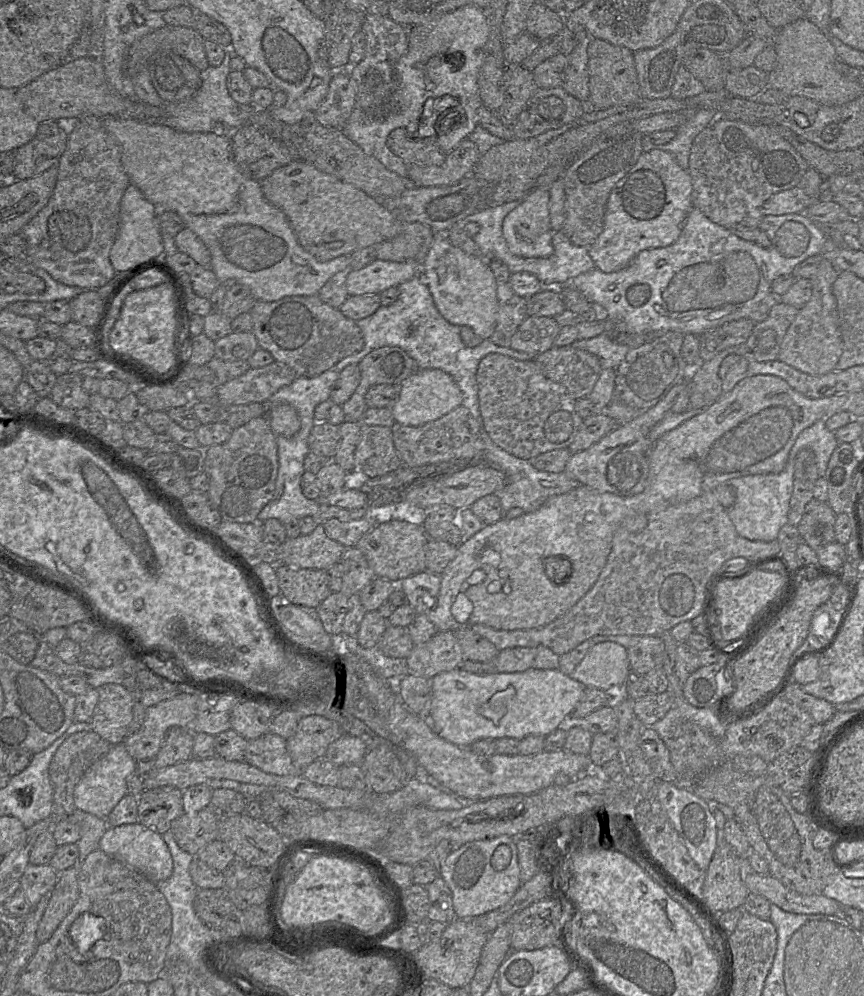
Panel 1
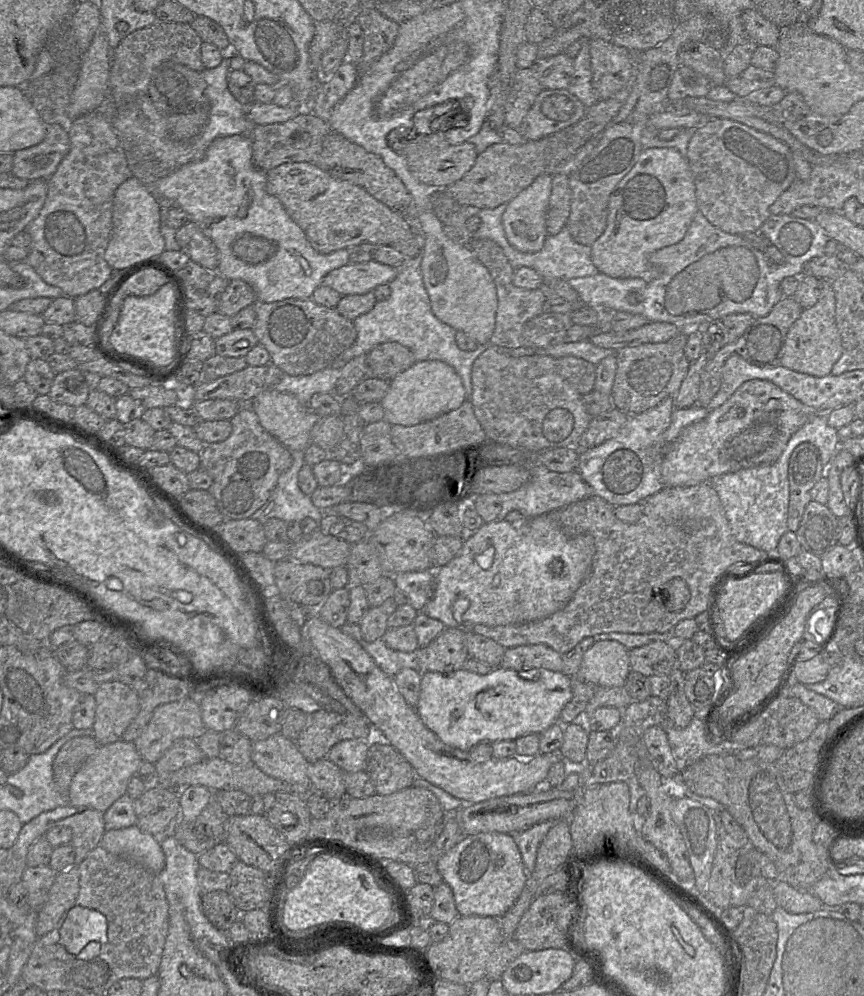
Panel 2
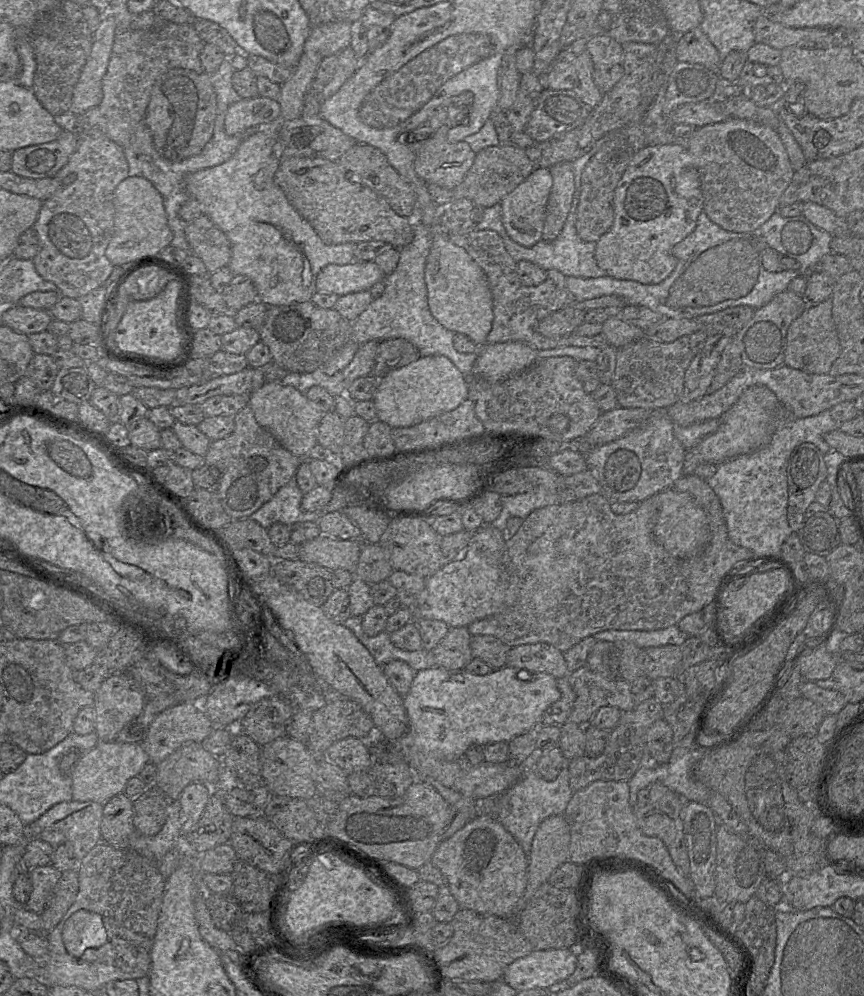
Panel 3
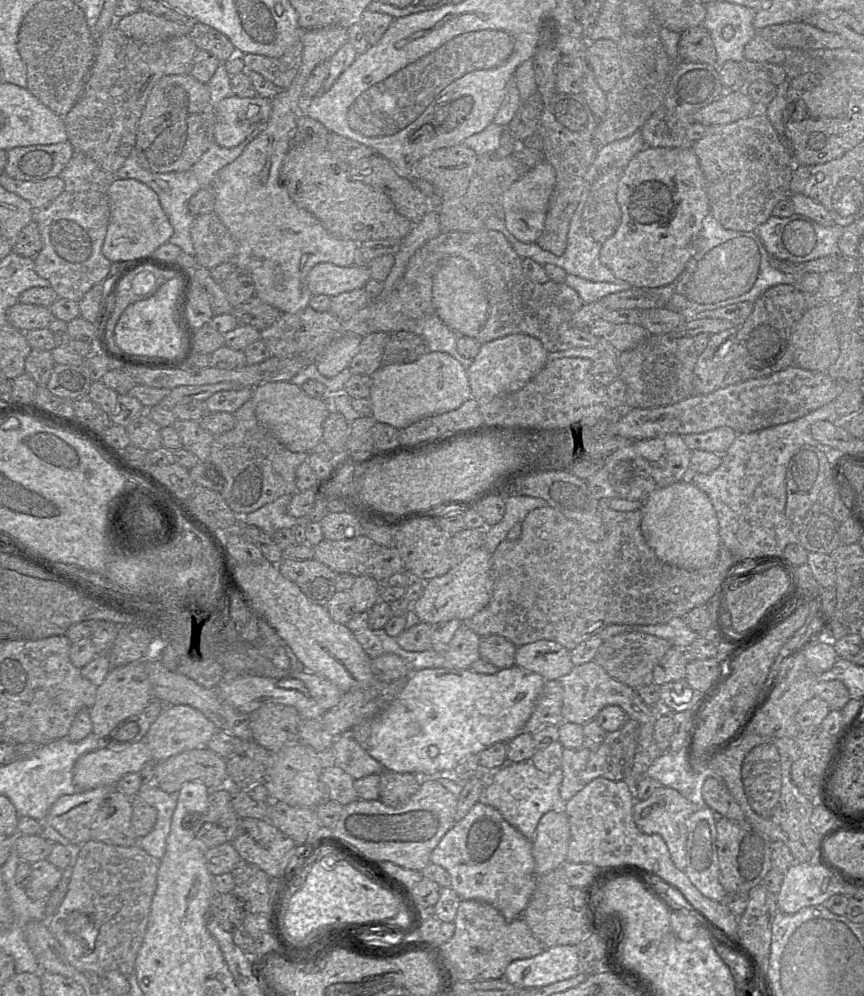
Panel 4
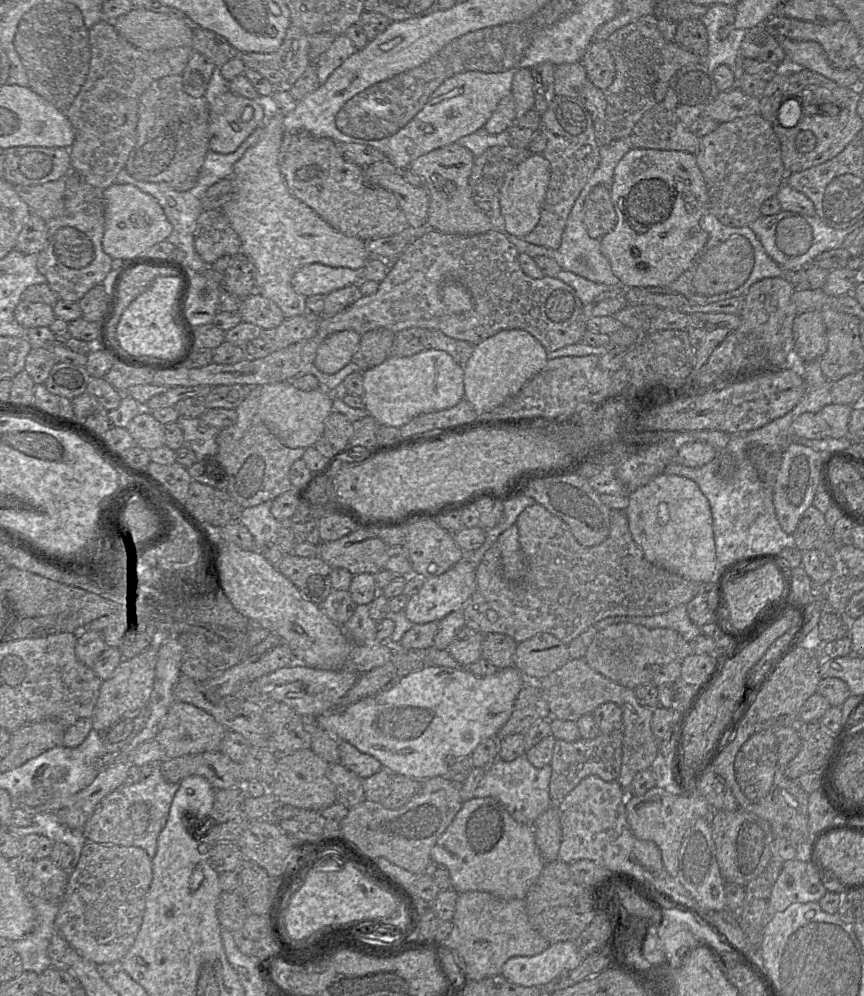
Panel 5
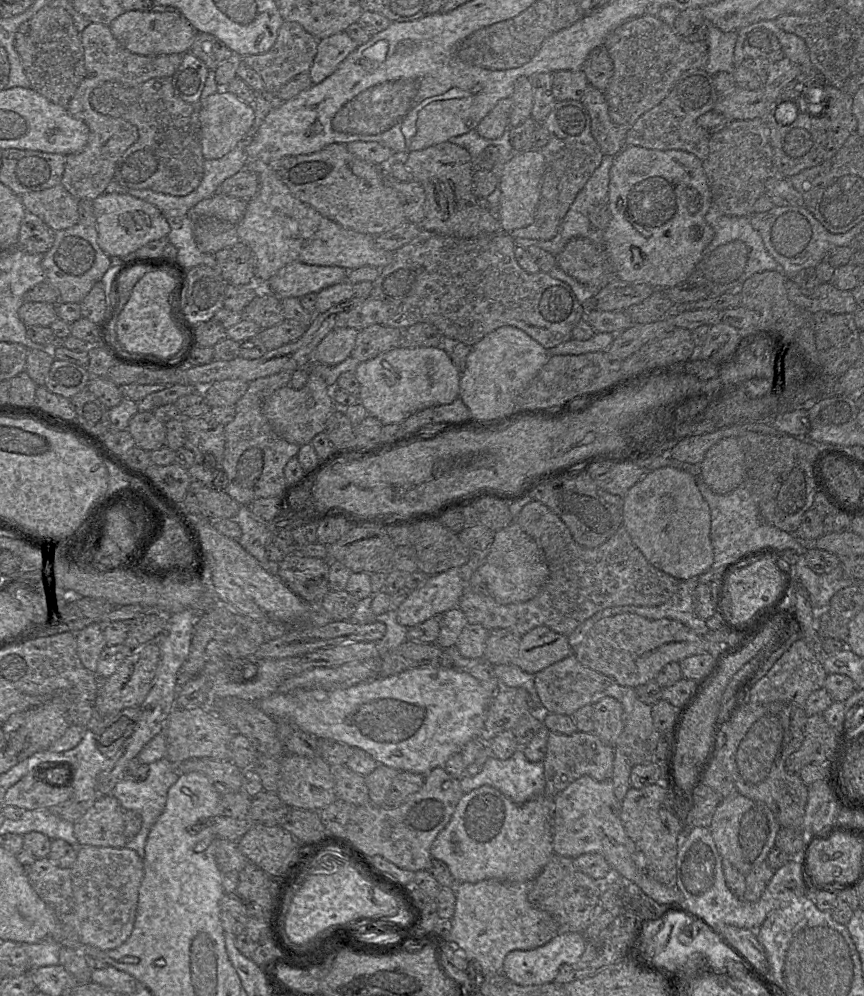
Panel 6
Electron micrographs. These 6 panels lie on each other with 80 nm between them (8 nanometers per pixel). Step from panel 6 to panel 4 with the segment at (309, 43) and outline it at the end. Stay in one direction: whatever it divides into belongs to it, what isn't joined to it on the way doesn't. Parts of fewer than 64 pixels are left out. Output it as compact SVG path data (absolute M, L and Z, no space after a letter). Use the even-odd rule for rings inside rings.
M301 40L277 58L258 54L244 54L245 71L255 71L280 90L286 89L291 85L299 70L302 54L303 44Z

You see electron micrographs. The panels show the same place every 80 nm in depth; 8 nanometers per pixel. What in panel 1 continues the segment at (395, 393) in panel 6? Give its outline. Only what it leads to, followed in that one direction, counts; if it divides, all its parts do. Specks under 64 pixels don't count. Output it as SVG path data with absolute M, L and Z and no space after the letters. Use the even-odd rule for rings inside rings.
M419 369L399 385L399 397L391 407L395 423L419 426L434 421L462 405L462 393L454 379L440 369Z

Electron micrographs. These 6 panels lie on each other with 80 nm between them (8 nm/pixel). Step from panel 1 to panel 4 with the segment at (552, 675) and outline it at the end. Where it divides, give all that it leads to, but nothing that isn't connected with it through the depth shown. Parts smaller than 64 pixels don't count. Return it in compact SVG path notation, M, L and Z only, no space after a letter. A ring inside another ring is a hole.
M515 665L498 669L495 674L475 673L470 669L425 668L412 673L397 697L368 721L353 727L349 734L384 770L415 773L430 777L440 772L452 772L455 765L470 754L480 754L497 742L509 742L524 732L545 680L538 674Z

